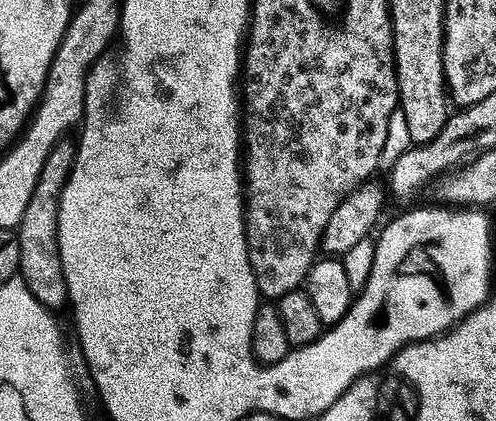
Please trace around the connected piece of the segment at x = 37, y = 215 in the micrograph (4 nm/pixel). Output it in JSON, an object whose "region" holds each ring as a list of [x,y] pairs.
{"region":[[[71,141],[59,142],[50,152],[46,160],[46,168],[42,168],[42,176],[38,180],[38,188],[34,188],[34,197],[26,208],[26,216],[22,216],[22,224],[18,227],[22,260],[20,261],[19,277],[34,292],[34,296],[46,309],[60,312],[60,309],[69,305],[68,285],[62,268],[62,256],[58,244],[58,212],[60,211],[60,197],[68,177],[76,163],[77,147]]]}

